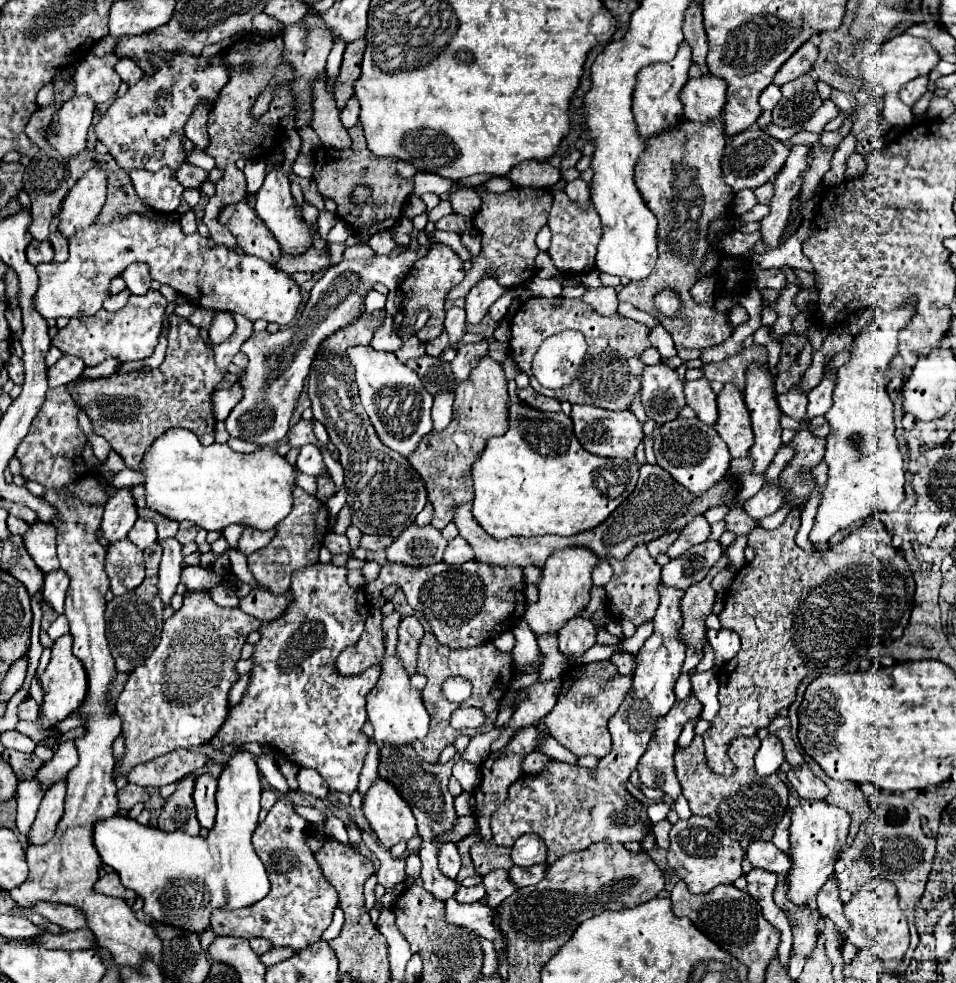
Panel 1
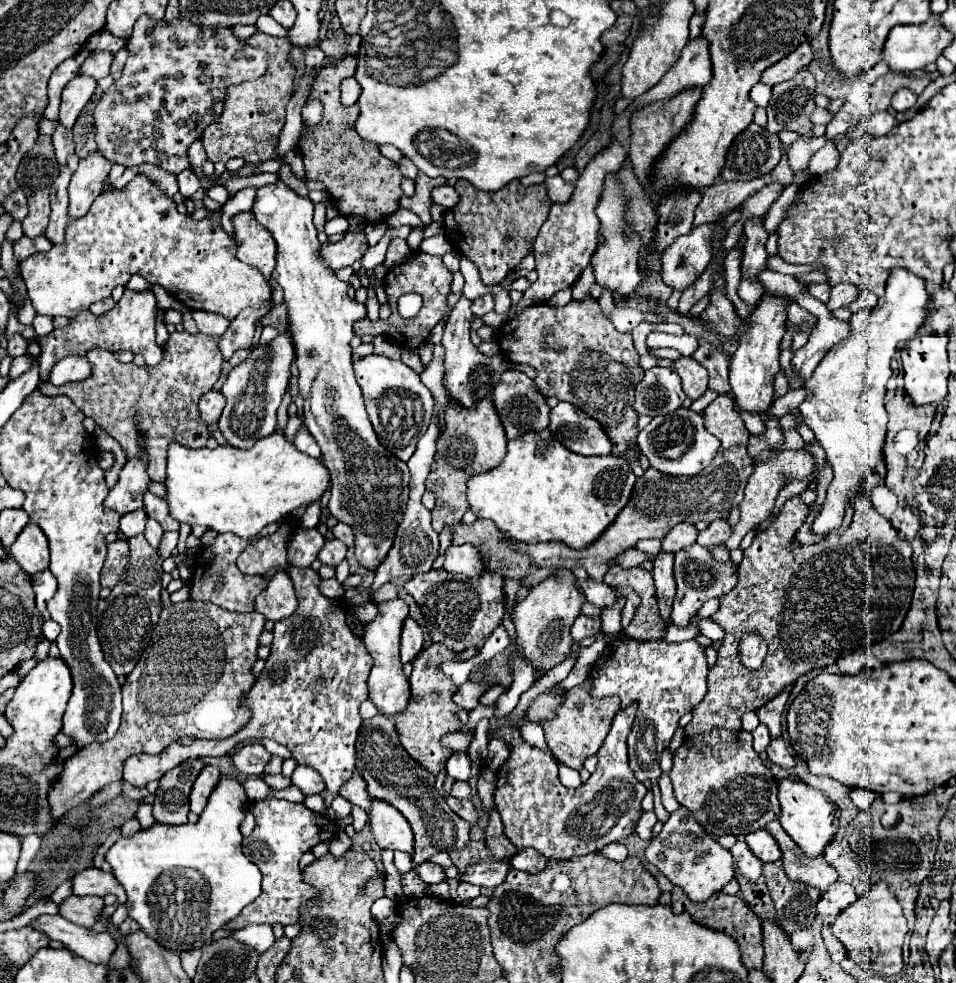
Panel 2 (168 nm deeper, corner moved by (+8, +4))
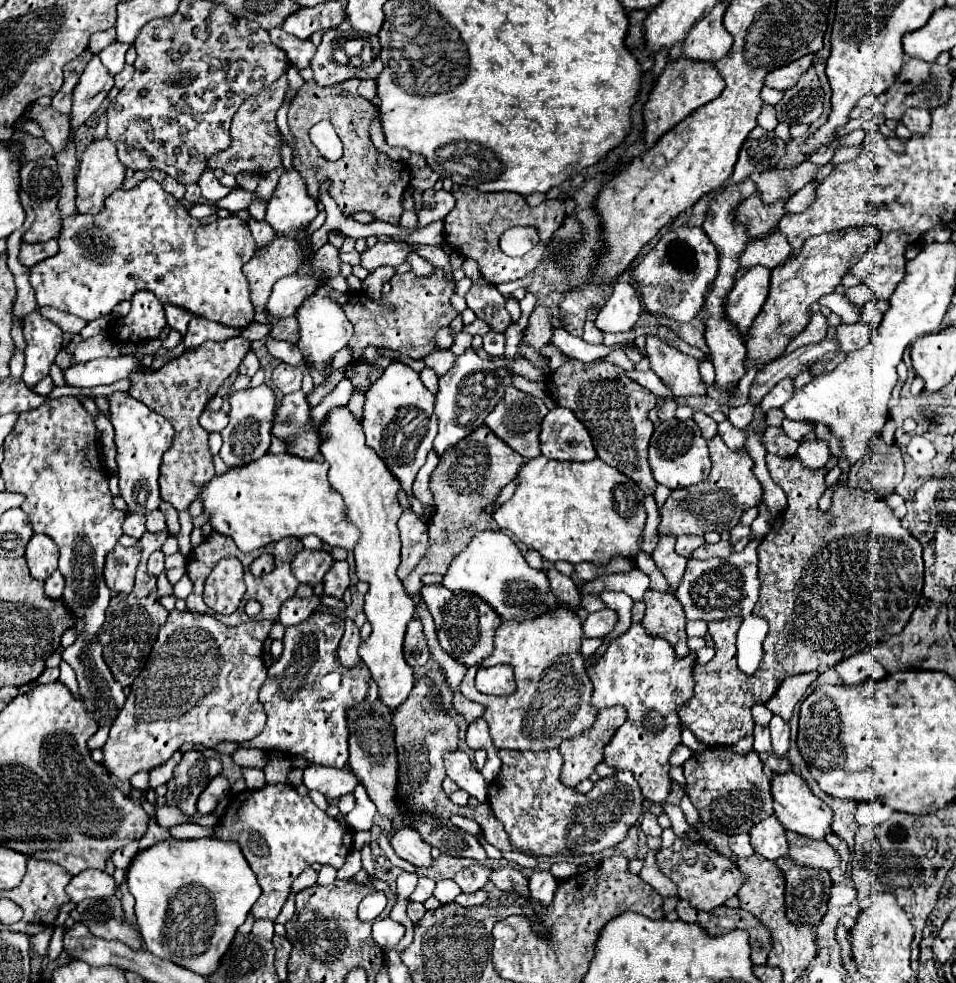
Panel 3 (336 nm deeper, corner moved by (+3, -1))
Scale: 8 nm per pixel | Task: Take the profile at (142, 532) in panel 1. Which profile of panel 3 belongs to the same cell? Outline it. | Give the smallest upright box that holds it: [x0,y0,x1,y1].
[123,515,145,539]

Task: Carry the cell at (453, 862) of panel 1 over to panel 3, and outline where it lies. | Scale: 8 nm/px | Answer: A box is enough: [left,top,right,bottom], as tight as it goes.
[411,877,435,903]

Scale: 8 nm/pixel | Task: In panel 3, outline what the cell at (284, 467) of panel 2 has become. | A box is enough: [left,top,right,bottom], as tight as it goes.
[199,453,359,553]

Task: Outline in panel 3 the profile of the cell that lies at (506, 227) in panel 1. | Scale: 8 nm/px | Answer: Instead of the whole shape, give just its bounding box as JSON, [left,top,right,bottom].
[445,187,565,283]

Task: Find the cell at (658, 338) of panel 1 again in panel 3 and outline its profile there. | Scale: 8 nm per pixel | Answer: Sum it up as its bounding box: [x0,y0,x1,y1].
[753,161,817,205]

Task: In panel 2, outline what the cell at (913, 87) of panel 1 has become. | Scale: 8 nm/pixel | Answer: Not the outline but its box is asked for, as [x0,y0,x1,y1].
[892,88,916,112]

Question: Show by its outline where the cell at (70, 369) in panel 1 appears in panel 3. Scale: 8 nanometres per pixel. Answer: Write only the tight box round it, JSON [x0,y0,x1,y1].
[63,355,145,387]

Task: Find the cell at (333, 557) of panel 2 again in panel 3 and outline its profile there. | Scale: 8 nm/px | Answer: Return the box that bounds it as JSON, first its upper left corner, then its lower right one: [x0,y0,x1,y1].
[323,561,349,599]

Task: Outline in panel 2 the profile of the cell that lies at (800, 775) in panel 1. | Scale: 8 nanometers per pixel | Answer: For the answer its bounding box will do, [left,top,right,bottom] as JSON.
[766,736,794,768]

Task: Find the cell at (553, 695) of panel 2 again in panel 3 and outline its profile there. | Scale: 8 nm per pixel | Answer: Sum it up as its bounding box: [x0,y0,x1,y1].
[461,607,597,751]

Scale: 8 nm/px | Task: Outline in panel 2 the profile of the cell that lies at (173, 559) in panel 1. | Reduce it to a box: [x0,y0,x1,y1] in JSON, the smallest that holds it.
[144,518,162,548]

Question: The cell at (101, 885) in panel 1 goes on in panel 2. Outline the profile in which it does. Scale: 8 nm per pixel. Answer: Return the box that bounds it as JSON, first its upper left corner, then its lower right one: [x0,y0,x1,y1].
[72,868,126,904]

